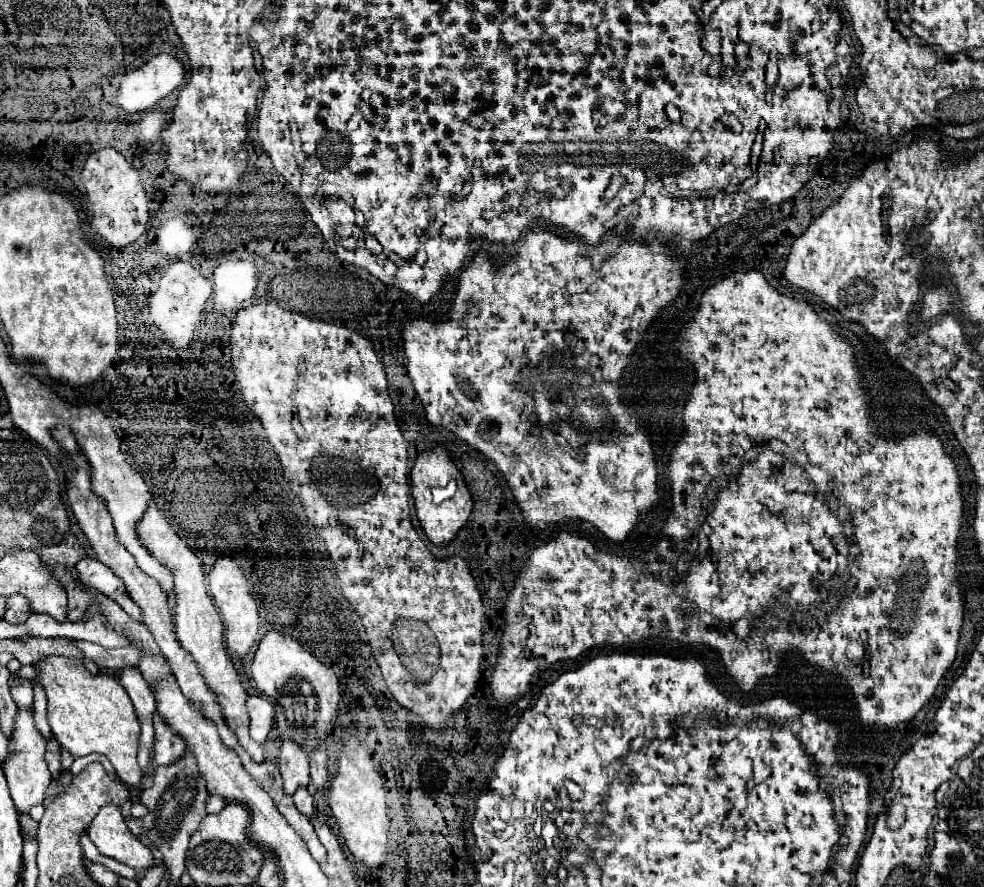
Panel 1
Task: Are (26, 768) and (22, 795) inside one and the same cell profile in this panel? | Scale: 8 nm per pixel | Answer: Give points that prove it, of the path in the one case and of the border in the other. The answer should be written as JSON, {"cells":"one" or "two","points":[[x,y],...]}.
{"cells":"one","points":[[28,781]]}

